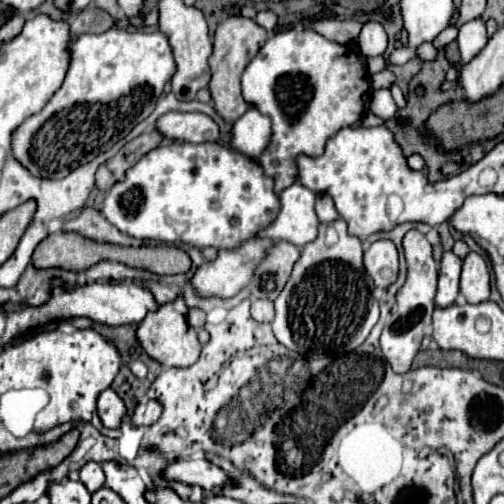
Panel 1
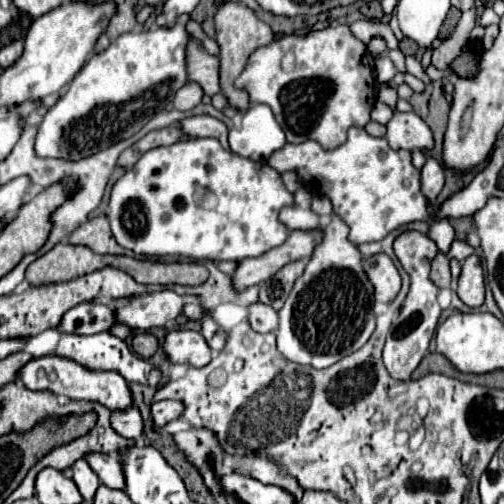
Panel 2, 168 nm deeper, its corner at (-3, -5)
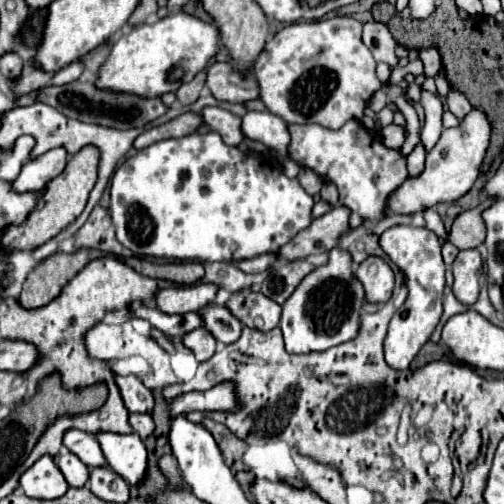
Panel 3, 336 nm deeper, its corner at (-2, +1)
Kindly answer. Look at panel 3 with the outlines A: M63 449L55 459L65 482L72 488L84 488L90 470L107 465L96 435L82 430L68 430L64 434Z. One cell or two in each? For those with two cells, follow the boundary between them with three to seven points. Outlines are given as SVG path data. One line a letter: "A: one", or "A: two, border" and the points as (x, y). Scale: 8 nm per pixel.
A: two, border (64, 448), (69, 449), (91, 468)

